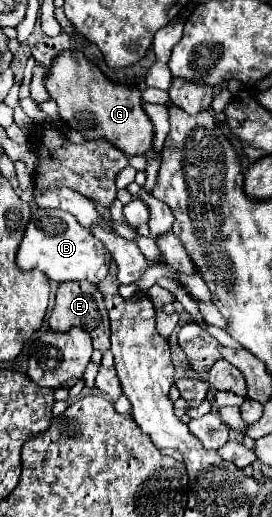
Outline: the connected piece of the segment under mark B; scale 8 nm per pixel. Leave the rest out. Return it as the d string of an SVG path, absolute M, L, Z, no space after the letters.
M32 207L32 217L26 225L24 237L16 251L16 267L20 271L38 269L56 283L66 281L100 283L108 275L110 259L112 257L108 255L108 249L98 239L92 239L90 231L82 227L74 215L62 209L40 209L40 207Z

